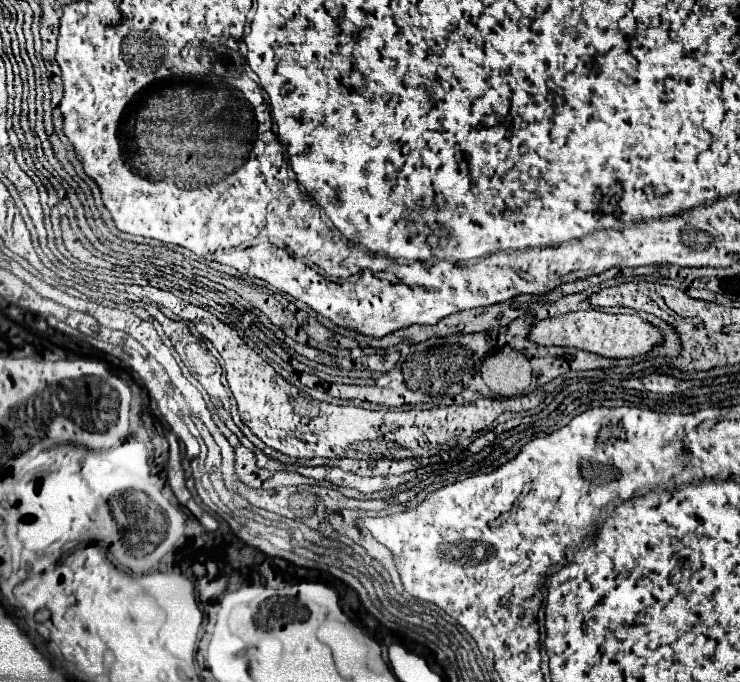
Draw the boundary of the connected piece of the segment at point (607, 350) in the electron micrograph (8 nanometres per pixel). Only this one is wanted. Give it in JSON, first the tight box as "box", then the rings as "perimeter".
{"box":[527,308,663,358],"perimeter":[[[595,308],[575,310],[559,316],[545,318],[537,322],[527,338],[539,346],[573,346],[593,354],[601,354],[607,358],[635,358],[647,354],[655,344],[663,344],[661,332],[643,322],[639,316],[623,316],[623,314],[605,314]]]}

